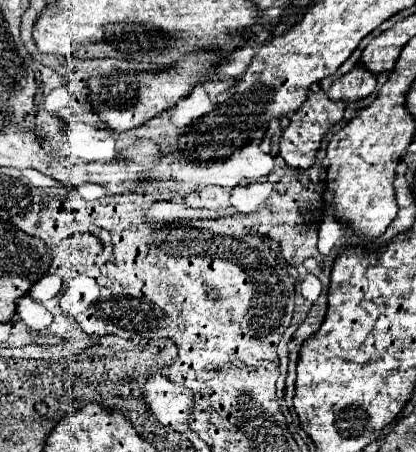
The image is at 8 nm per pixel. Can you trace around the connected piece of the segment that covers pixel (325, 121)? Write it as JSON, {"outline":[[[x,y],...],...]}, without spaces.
{"outline":[[[322,89],[318,91],[310,91],[308,99],[302,103],[302,107],[292,113],[290,117],[290,125],[286,127],[286,131],[282,133],[282,141],[280,141],[280,157],[294,169],[308,169],[314,165],[314,155],[320,147],[322,137],[328,133],[328,129],[332,125],[336,125],[346,109],[346,101],[332,101]]]}

